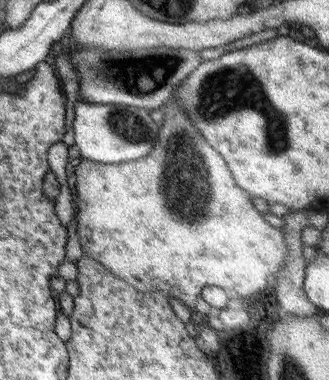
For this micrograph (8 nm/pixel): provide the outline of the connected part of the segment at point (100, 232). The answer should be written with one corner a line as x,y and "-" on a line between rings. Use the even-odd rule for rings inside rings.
174,96
163,104
165,113
165,123
159,129
159,139
155,143
153,150
145,157
140,157
135,161
107,165
105,163
95,163
82,159
74,167
76,175
75,182
75,207
77,208
76,232
82,253
87,257
100,263
109,273
117,279
122,279
135,291
145,295
150,291
158,291
166,299
177,299
183,307
191,312
195,310
195,299
201,295
201,290
207,286
219,286
227,295
227,305
223,309
237,309
243,311
248,317
251,309
247,305
251,294
259,293
267,283
271,284
276,271
286,258
286,247
279,229
270,226
263,220
261,214
252,206
250,196
239,189
231,177
230,171
221,156
209,146
201,137
201,134
190,124
188,117
180,110
174,101

